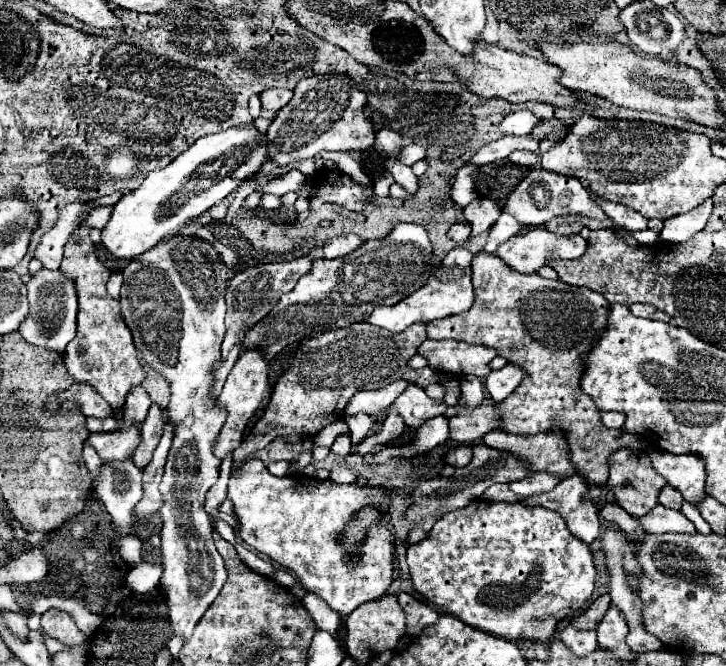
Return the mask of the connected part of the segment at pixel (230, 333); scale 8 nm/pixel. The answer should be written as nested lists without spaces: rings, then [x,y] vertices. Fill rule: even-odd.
[[[313,253],[309,255],[303,255],[299,259],[293,259],[293,261],[283,261],[283,263],[263,263],[263,265],[257,265],[257,267],[249,267],[241,273],[237,273],[231,283],[229,283],[229,289],[225,293],[225,301],[227,301],[227,315],[225,315],[225,339],[223,339],[223,345],[221,345],[221,357],[223,361],[219,361],[214,364],[213,371],[215,374],[215,383],[212,388],[212,395],[214,398],[219,397],[225,380],[231,371],[239,353],[243,351],[243,337],[247,335],[247,331],[259,323],[275,305],[277,301],[281,299],[281,295],[285,295],[287,291],[293,289],[293,285],[297,285],[299,277],[303,277],[305,273],[311,271],[311,265],[317,257]]]

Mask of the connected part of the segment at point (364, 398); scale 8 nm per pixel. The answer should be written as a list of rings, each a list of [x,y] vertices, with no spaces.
[[[395,381],[379,391],[359,391],[351,397],[351,401],[345,407],[345,415],[355,415],[359,411],[367,413],[367,415],[377,415],[381,409],[389,407],[407,387],[411,385],[411,381]]]

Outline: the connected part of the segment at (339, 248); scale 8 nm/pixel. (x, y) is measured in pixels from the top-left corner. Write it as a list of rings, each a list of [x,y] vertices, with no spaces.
[[[349,233],[349,235],[339,235],[339,237],[335,237],[335,239],[331,239],[331,241],[325,243],[325,247],[323,247],[323,257],[325,257],[325,259],[345,257],[347,253],[355,251],[355,249],[361,247],[363,243],[365,243],[365,241],[363,241],[361,237],[357,237],[357,235],[353,235],[353,233]]]

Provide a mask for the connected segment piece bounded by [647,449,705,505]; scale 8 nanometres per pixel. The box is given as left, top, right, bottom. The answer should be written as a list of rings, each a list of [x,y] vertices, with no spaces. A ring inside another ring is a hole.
[[[661,449],[647,451],[655,471],[677,487],[685,501],[697,505],[705,495],[705,465],[697,455],[671,455]]]

